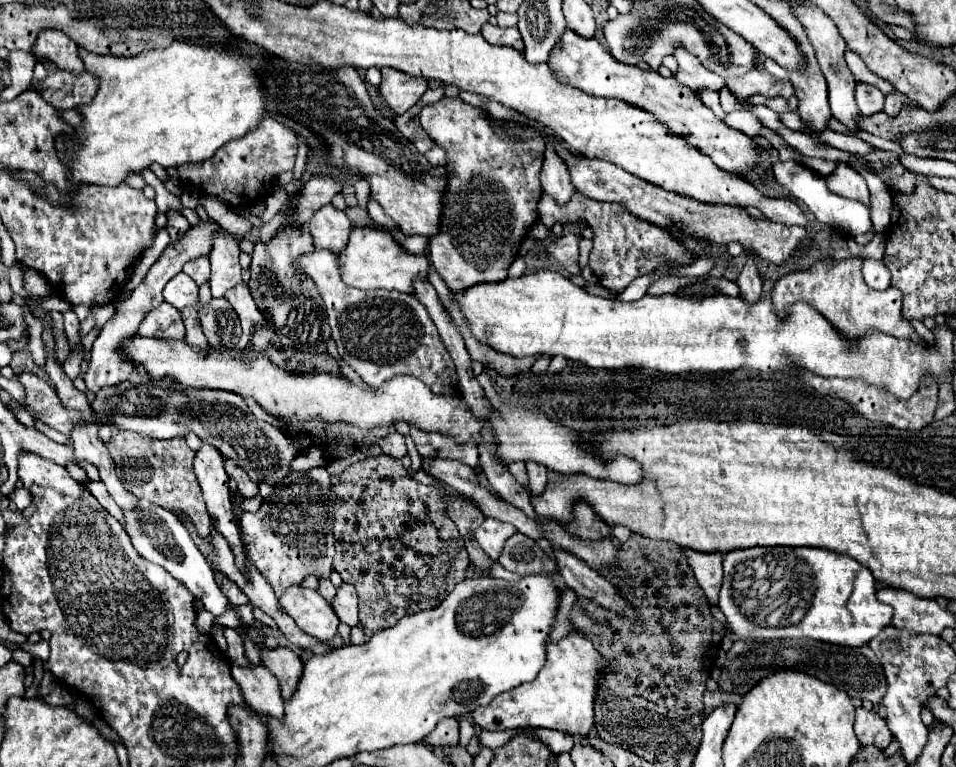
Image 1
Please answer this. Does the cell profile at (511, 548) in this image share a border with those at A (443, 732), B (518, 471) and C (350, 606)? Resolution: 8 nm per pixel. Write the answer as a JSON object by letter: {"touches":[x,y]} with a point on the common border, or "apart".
{"A":"apart","B":"apart","C":"apart"}

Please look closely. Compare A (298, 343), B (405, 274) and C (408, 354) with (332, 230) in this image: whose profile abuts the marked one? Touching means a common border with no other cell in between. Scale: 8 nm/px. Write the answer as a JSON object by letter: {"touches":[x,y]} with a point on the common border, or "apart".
{"A":{"touches":[311,239]},"B":{"touches":[346,241]},"C":{"touches":[326,248]}}

